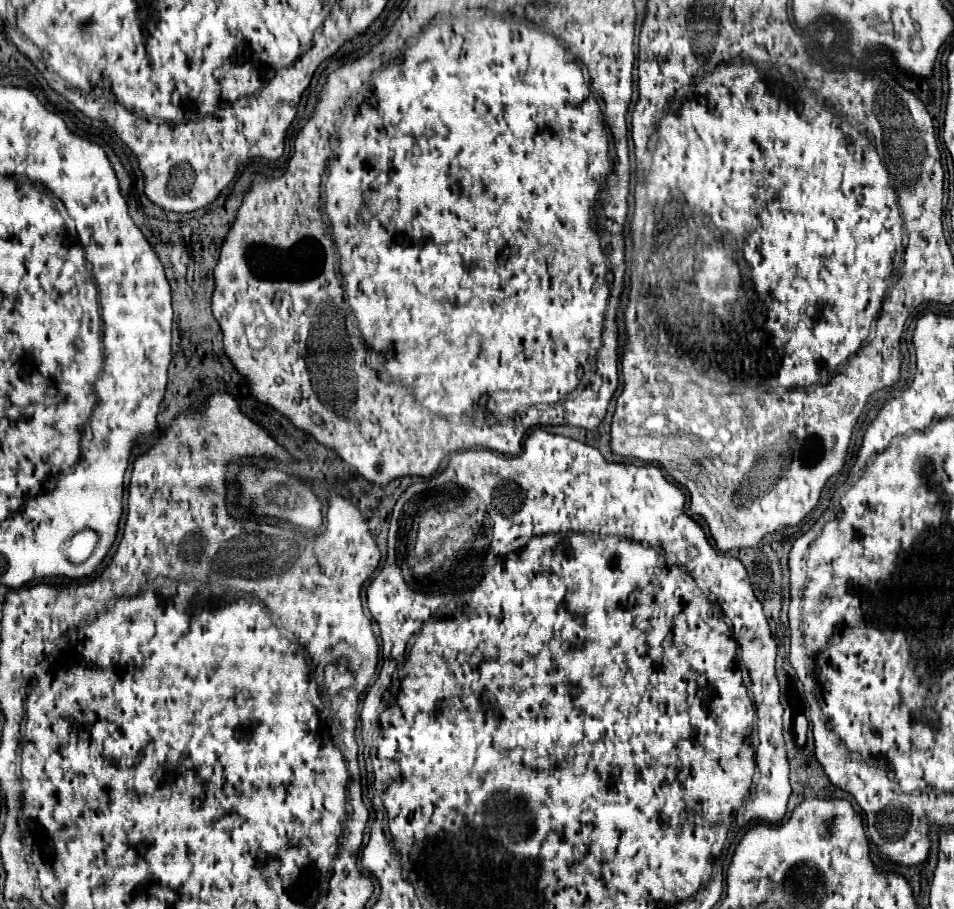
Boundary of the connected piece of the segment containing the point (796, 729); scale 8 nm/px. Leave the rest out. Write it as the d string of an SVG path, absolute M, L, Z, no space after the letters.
M800 714L794 724L792 724L792 732L794 732L794 740L798 746L802 746L806 742L806 730L808 730L808 720L804 714Z

